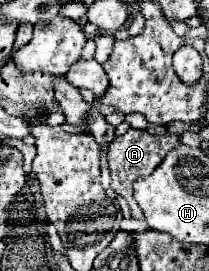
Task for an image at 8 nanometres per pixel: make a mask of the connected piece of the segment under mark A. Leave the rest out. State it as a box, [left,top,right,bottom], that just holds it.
[107,130,179,219]

